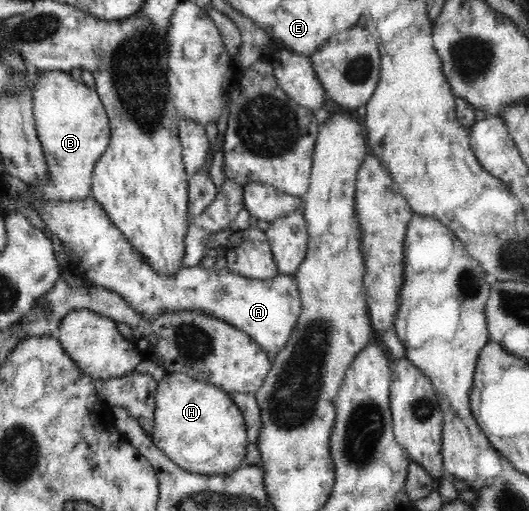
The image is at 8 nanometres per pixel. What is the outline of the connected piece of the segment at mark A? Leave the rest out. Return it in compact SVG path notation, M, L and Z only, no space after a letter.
M91 195L82 200L75 201L44 201L39 199L33 203L34 208L38 211L42 221L44 221L57 234L62 241L63 246L71 249L76 256L74 269L80 272L84 277L95 283L97 286L105 287L123 296L127 303L131 304L137 312L141 312L141 316L149 318L158 318L164 311L183 311L183 310L199 310L205 314L211 314L221 320L236 327L239 331L243 331L250 335L253 341L259 344L271 355L277 355L283 351L301 311L301 298L297 280L292 274L279 274L273 279L249 279L243 275L237 275L228 269L221 271L211 271L206 267L191 266L177 270L174 274L159 274L157 270L153 270L149 263L141 261L137 263L139 267L129 270L129 261L133 261L133 257L137 257L138 252L135 251L121 230L111 222L111 218L107 217L103 206Z

